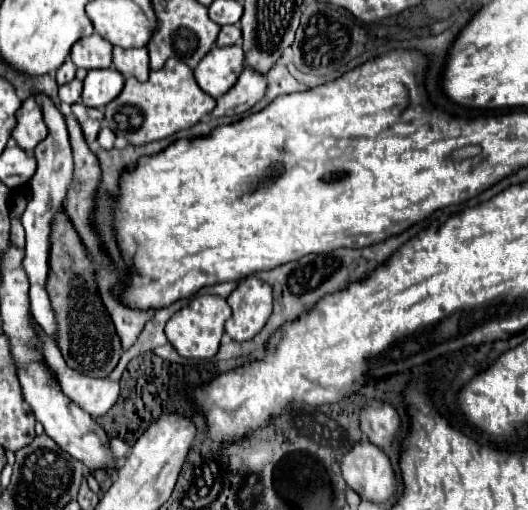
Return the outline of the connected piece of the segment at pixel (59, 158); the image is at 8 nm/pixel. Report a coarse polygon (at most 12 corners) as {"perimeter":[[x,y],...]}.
{"perimeter":[[33,93],[49,135],[35,147],[33,199],[21,223],[31,313],[57,339],[45,291],[49,233],[73,181],[61,111]]}

